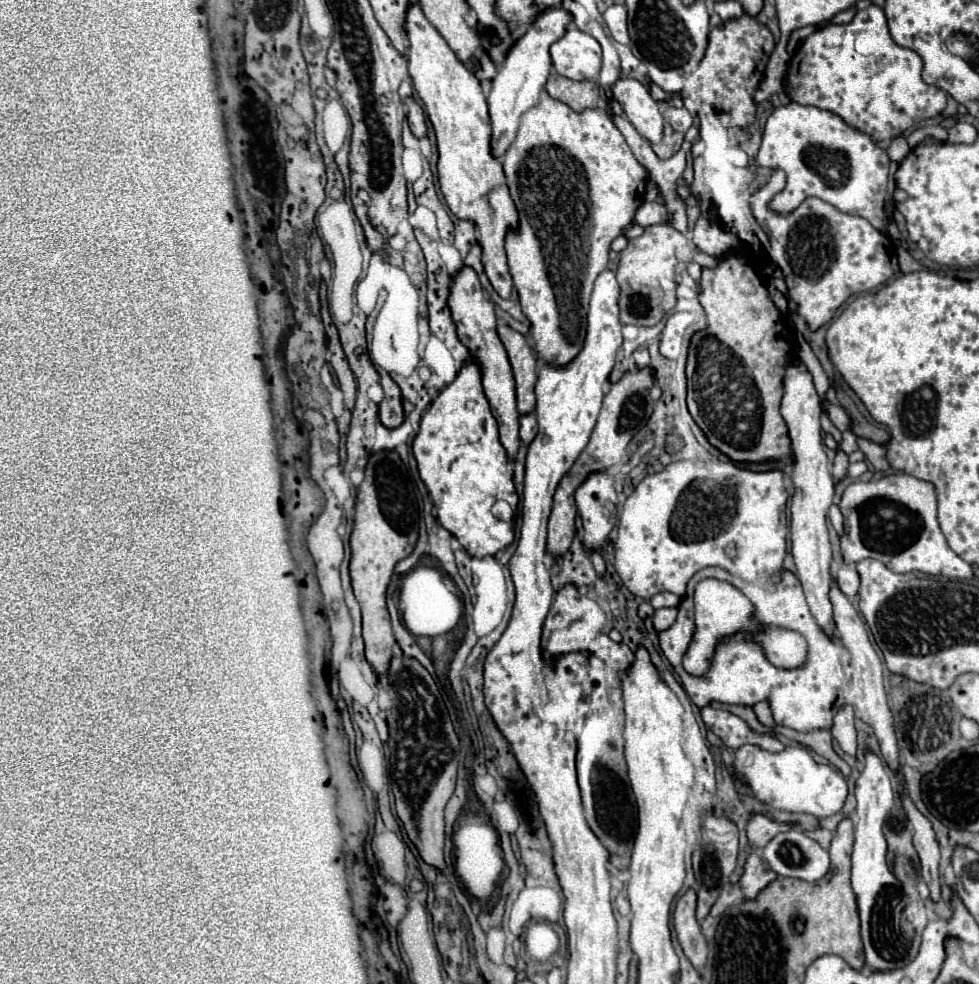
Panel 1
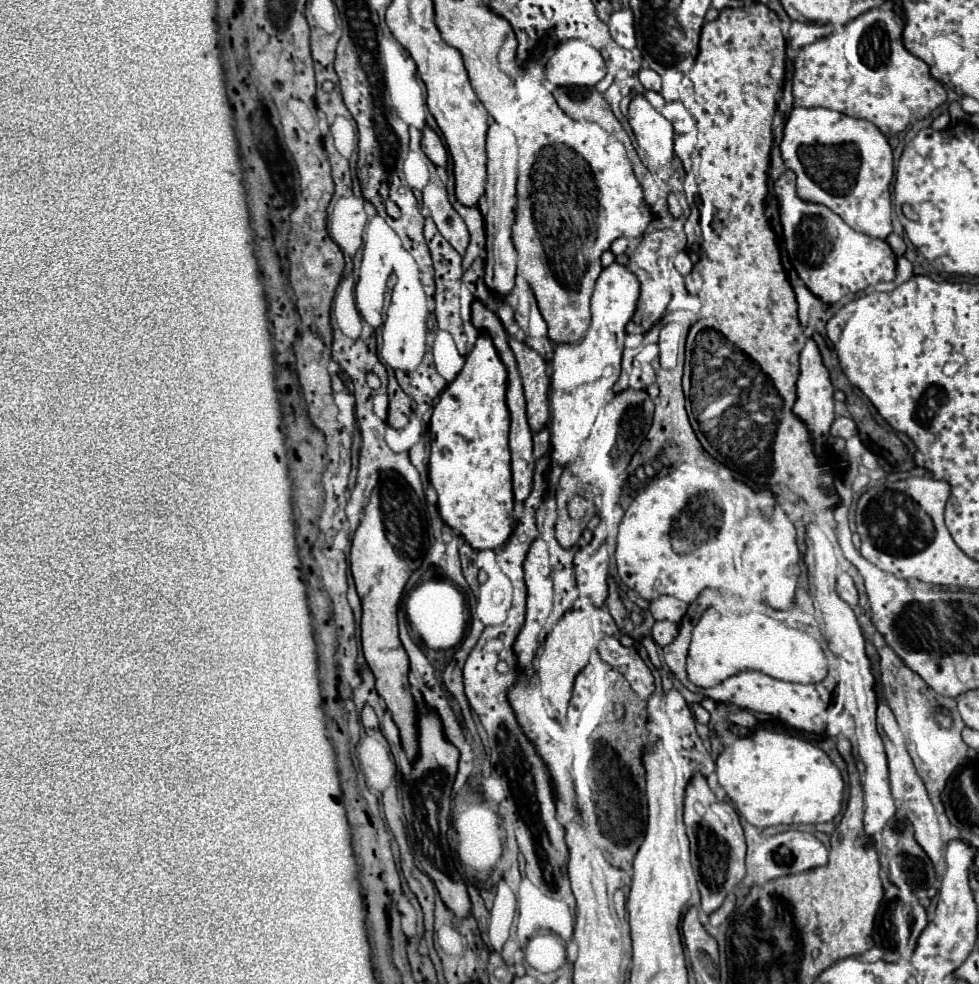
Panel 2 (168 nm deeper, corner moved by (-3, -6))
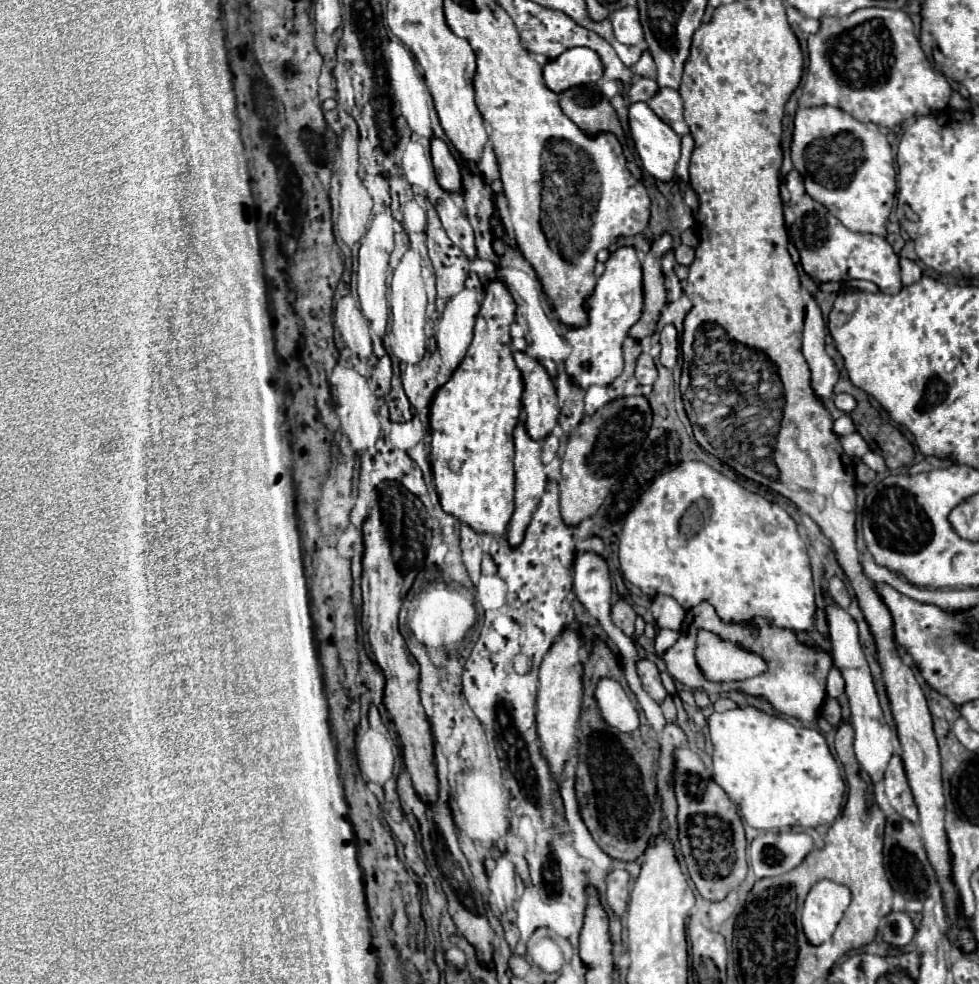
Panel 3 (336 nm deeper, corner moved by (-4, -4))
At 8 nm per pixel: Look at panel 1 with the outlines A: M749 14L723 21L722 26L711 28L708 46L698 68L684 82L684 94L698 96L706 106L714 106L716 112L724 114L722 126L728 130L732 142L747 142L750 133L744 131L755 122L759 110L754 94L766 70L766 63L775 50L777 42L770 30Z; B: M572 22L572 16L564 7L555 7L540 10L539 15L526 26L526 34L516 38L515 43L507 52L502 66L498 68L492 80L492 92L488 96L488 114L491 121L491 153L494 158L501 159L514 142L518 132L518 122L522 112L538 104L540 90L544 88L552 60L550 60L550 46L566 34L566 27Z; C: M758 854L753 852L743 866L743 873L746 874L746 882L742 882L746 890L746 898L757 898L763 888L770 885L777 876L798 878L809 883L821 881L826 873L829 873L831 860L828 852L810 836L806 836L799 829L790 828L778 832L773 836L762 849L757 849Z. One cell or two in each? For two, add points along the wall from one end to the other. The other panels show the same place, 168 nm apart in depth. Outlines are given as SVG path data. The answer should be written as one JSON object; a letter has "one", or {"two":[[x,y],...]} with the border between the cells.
{"A":"one","B":"one","C":{"two":[[757,854],[764,864],[777,875]]}}

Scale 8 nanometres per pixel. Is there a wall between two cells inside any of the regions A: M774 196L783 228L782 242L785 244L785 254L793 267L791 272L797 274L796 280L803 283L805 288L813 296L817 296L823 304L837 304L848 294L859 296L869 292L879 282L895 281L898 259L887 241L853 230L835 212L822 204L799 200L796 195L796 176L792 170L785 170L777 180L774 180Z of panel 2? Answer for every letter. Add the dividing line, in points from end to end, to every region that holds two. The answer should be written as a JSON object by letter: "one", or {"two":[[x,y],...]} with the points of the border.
{"A":"one"}

